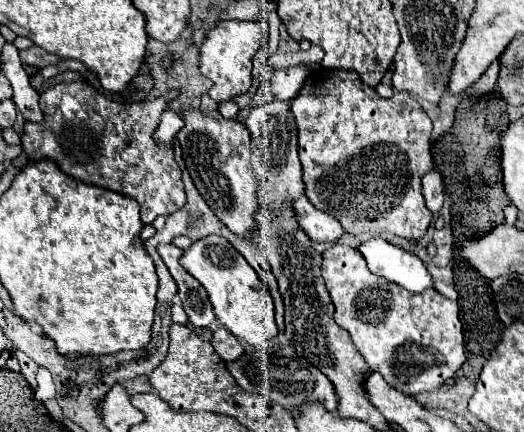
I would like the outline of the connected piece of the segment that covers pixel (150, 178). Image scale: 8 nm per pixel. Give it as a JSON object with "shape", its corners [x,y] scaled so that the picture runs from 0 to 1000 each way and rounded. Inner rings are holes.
{"shape":[[[158,188],[113,192],[74,225],[82,280],[48,280],[40,340],[55,373],[97,368],[120,400],[158,424],[258,461],[269,475],[273,516],[288,516],[300,498],[319,502],[353,475],[345,396],[330,368],[330,345],[296,326],[303,271],[338,225],[342,211],[326,206],[292,234],[223,238]]]}

